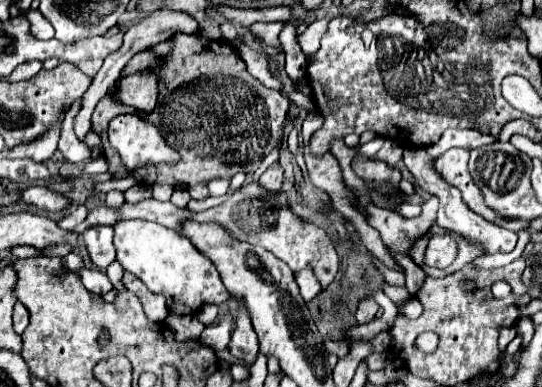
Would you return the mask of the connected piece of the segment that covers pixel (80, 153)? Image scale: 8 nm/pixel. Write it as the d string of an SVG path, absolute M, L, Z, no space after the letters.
M81 99L75 105L71 105L71 111L65 115L63 125L61 125L63 133L61 133L59 147L57 147L63 153L63 157L67 161L71 161L71 163L83 163L83 161L87 161L91 157L91 149L83 141L79 141L77 135L73 133L73 117L77 115L79 105L81 105Z

